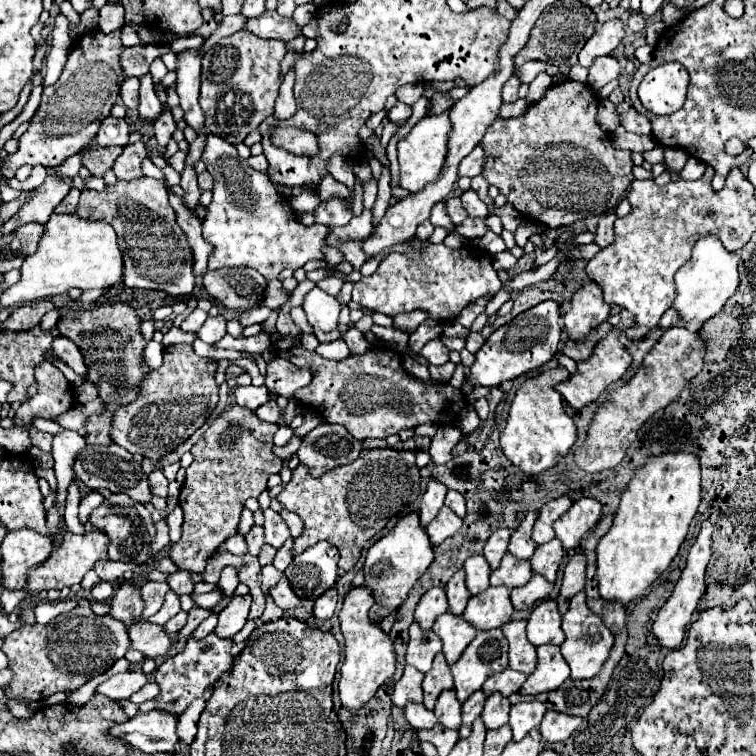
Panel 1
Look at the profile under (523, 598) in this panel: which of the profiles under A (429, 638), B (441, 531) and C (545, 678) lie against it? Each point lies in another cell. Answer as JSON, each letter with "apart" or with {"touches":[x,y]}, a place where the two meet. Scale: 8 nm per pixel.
{"A":"apart","B":"apart","C":"apart"}

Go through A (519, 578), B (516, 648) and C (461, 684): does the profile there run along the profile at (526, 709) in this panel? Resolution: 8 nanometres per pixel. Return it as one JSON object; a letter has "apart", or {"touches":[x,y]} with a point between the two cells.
{"A":"apart","B":"apart","C":"apart"}

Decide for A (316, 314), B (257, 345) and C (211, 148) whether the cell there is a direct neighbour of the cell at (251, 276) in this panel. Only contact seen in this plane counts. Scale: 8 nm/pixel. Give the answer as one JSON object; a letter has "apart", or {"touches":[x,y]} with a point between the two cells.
{"A":"apart","B":"apart","C":{"touches":[242,265]}}

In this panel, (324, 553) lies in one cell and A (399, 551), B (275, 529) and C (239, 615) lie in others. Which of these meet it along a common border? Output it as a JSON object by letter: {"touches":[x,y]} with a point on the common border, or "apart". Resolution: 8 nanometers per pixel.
{"A":"apart","B":"apart","C":"apart"}

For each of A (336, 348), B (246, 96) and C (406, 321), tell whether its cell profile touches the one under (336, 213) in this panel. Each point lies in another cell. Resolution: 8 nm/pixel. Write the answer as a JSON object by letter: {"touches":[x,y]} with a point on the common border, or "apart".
{"A":"apart","B":"apart","C":"apart"}

